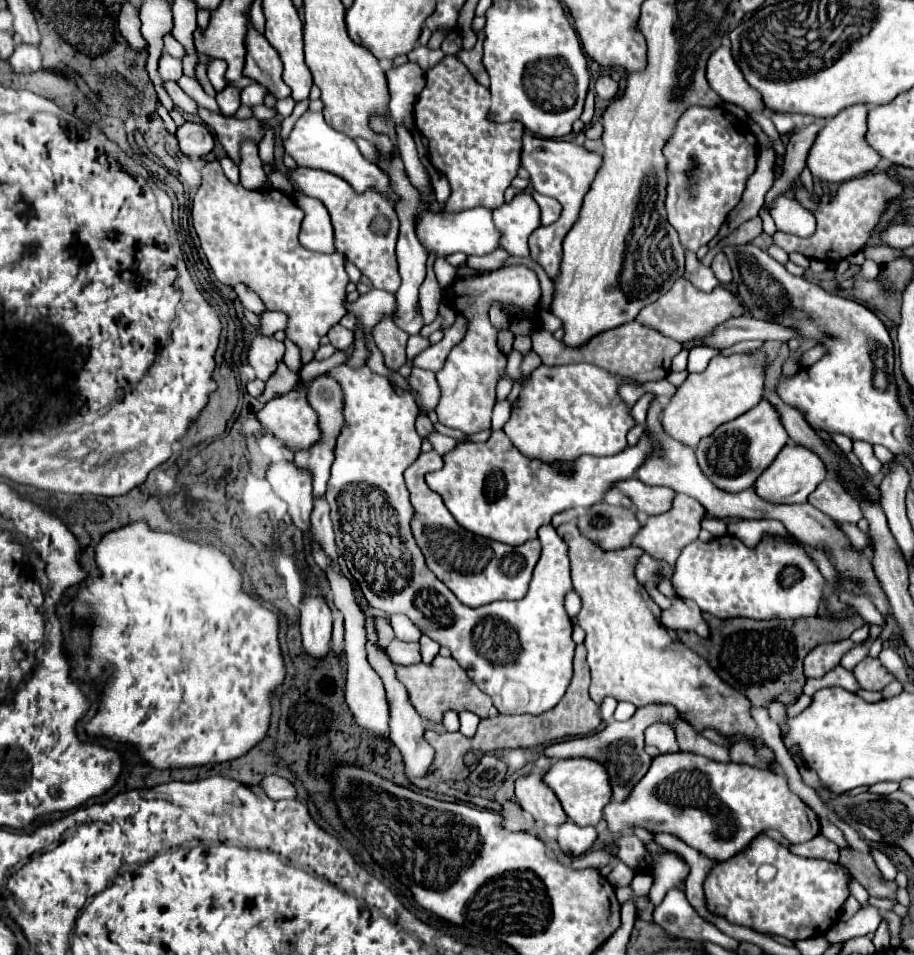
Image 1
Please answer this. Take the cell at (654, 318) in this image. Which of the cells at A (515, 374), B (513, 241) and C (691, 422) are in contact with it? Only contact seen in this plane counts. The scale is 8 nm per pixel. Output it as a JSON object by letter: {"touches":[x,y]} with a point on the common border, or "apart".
{"A":"apart","B":"apart","C":"apart"}

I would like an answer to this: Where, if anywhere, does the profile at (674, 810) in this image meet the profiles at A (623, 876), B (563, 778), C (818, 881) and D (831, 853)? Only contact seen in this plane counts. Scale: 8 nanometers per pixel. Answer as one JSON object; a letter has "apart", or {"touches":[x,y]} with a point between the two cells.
{"A":"apart","B":{"touches":[605,807]},"C":{"touches":[738,851]},"D":{"touches":[806,841]}}

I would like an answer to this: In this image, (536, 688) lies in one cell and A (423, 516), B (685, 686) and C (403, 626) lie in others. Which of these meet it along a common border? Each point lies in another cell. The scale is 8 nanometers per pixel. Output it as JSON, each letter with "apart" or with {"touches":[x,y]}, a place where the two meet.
{"A":{"touches":[436,575]},"B":{"touches":[568,557]},"C":{"touches":[410,620]}}

